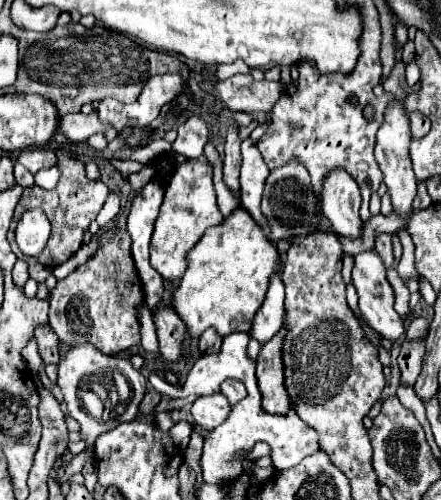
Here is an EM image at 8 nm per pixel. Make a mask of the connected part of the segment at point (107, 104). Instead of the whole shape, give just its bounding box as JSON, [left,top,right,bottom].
[97,75,183,149]

